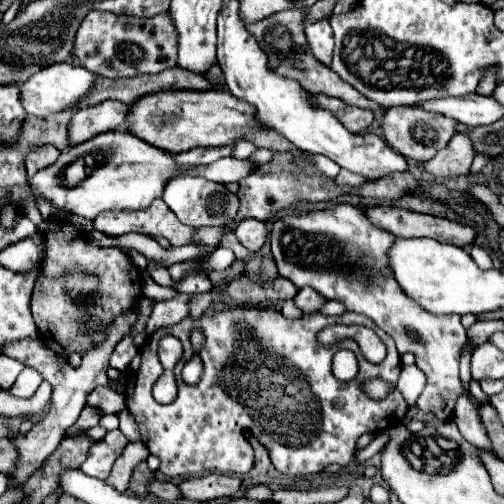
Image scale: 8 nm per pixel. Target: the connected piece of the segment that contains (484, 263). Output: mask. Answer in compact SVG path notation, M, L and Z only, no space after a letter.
M472 247L470 255L472 255L472 259L476 261L476 265L480 269L492 269L492 259L490 259L490 255L482 247Z

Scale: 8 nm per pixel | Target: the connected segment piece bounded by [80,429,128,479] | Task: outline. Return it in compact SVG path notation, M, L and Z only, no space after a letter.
M108 431L104 439L92 443L88 451L88 459L80 465L80 469L92 477L106 479L112 471L114 461L122 455L124 447L128 445L128 439L122 431Z

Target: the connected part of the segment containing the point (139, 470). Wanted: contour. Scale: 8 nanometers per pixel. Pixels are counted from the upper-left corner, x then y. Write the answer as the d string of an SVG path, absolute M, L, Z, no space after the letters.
M140 463L134 469L134 475L130 479L130 491L134 491L136 495L146 495L146 483L152 477L154 477L154 473L148 469L148 465L146 463Z

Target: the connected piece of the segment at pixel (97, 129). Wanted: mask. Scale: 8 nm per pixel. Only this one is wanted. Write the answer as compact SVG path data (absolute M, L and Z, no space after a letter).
M102 101L98 105L80 109L70 123L70 141L72 141L70 147L78 145L80 141L88 141L98 133L120 127L124 123L126 111L128 105L120 101Z

